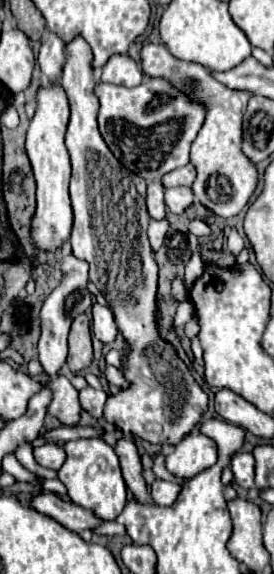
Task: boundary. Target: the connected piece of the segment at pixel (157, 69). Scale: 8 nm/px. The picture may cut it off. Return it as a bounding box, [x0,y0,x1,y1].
[141,43,257,219]

